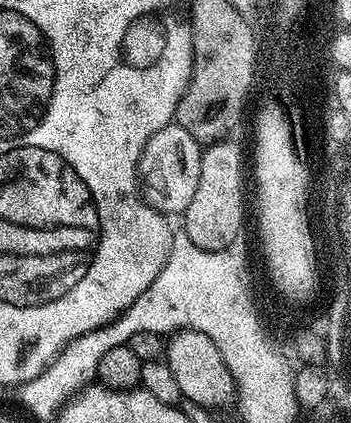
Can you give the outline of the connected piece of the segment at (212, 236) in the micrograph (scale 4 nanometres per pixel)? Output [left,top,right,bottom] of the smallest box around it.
[184,141,242,251]

